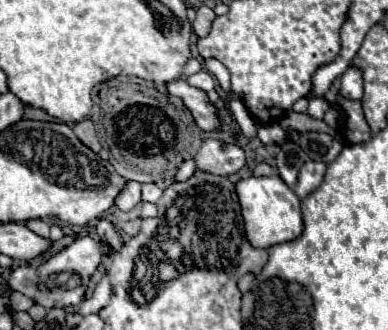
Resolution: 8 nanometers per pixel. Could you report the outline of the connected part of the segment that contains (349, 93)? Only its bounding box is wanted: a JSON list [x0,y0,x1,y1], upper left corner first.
[339,68,363,100]

